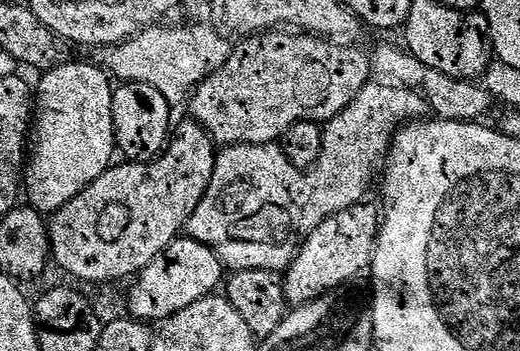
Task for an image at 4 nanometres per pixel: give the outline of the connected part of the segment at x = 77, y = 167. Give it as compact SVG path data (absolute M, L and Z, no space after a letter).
M65 61L53 71L43 72L39 78L40 87L38 83L34 91L34 130L30 135L30 162L26 167L22 187L26 192L27 206L45 217L51 217L113 166L112 154L115 156L118 151L112 116L114 83L109 72L92 61Z

